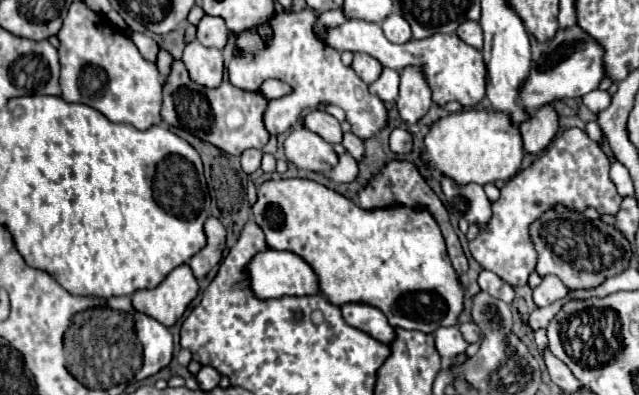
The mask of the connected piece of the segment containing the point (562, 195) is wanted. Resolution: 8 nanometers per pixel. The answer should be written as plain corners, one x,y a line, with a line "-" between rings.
567,129
559,133
527,169
517,173
501,187
501,197
497,203
493,203
493,217
487,229
483,229
469,243
469,251
483,269
493,271
511,287
519,287
527,283
527,277
531,271
535,271
537,263
537,253
527,233
535,219
539,219
555,203
567,205
575,211
593,207
599,213
615,215
621,201
623,197
609,179
609,159
601,147
591,141
585,131

